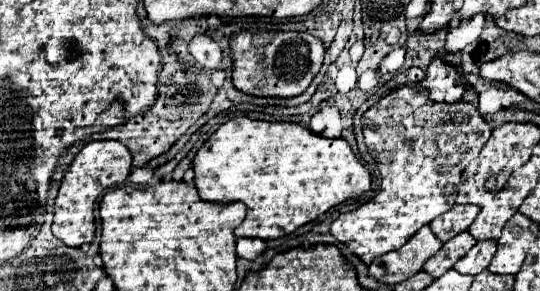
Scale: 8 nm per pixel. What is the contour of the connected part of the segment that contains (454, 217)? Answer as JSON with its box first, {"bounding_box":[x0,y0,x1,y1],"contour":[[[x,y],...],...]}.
{"bounding_box":[430,204,480,242],"contour":[[[454,204],[454,208],[444,212],[436,220],[432,220],[430,228],[442,242],[448,242],[456,234],[468,230],[468,226],[472,224],[472,220],[476,218],[478,212],[480,212],[480,208],[474,204]]]}

